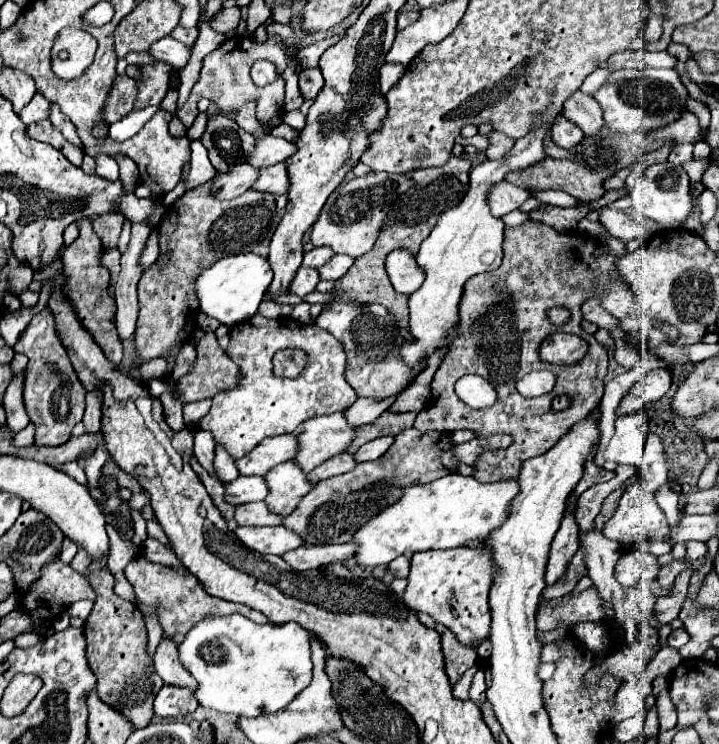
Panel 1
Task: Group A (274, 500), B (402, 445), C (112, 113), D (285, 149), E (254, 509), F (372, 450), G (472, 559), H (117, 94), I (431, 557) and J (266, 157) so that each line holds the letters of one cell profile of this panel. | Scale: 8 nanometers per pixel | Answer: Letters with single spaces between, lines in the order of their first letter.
A
B
C H
D J
E
F
G I

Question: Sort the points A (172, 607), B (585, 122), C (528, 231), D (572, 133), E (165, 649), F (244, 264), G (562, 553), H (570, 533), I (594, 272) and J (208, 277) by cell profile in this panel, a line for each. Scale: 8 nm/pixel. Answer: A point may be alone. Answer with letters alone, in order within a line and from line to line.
A
B
C I
D
E
F J
G H

